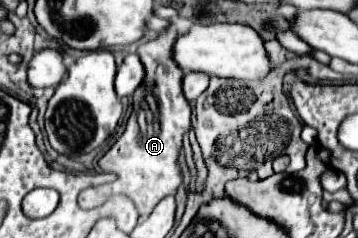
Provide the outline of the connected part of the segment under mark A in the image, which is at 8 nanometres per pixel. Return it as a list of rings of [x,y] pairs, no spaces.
[[[171,24],[155,40],[139,46],[137,54],[145,66],[145,78],[133,94],[133,112],[127,120],[125,132],[99,158],[101,170],[115,172],[119,178],[113,184],[83,190],[79,194],[81,208],[101,206],[111,194],[125,194],[137,204],[141,214],[139,220],[145,220],[159,200],[175,194],[181,186],[183,176],[177,166],[177,156],[181,150],[181,138],[191,128],[191,106],[183,94],[183,70],[173,58],[175,40],[177,30]]]

